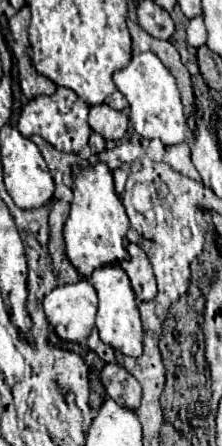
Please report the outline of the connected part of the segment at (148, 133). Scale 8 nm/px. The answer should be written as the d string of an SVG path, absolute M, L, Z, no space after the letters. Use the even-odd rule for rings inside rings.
M152 52L132 56L130 64L124 70L114 74L114 84L126 96L130 104L130 122L134 130L144 138L160 138L164 146L174 146L186 142L188 124L186 112L180 98L180 90L176 86L170 70L160 62L160 58Z

